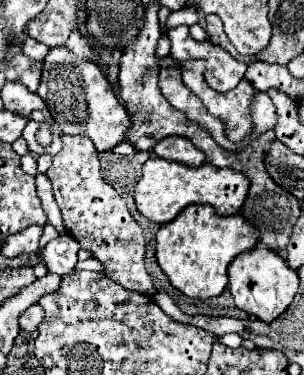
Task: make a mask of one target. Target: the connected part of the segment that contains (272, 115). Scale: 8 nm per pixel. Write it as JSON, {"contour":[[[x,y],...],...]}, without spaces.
{"contour":[[[257,93],[251,103],[251,123],[253,123],[251,135],[259,137],[267,129],[273,129],[275,121],[277,121],[277,113],[275,113],[275,105],[271,103],[269,95]]]}

